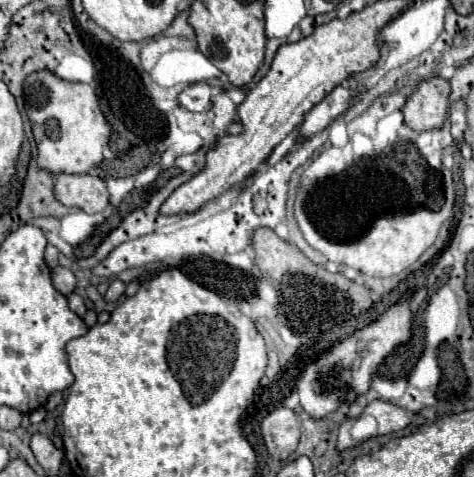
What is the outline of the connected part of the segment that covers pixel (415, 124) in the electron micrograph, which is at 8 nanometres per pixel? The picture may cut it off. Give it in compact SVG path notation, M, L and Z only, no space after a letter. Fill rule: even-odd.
M443 78L419 82L417 90L405 100L405 124L417 132L439 128L447 116L449 84Z

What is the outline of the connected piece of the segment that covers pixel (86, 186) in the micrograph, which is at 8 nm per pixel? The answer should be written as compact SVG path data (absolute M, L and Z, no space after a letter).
M57 174L53 192L61 204L81 208L87 214L103 212L109 206L107 186L95 174Z

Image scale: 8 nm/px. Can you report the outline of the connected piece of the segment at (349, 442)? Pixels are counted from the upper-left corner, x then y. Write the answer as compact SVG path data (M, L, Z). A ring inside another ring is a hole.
M349 418L339 426L339 440L337 440L337 448L339 450L345 450L345 448L351 448L353 446L353 438L349 434Z

